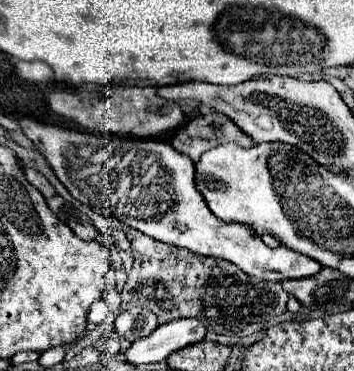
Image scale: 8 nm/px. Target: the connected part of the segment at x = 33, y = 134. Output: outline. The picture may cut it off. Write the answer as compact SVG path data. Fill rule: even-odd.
M33 119L19 121L23 127L23 133L35 143L35 147L43 153L47 163L53 167L59 181L67 187L67 191L81 201L83 205L89 205L93 211L101 215L111 215L129 227L175 247L189 249L197 255L211 255L219 259L227 259L235 263L241 271L245 271L251 277L265 279L265 281L285 281L285 279L301 279L311 277L317 271L321 271L321 263L315 259L309 259L297 251L289 251L287 247L267 247L259 235L247 225L239 223L225 223L217 219L209 207L205 205L205 199L201 199L201 191L197 191L195 183L195 163L191 159L185 159L179 151L173 151L173 147L165 141L155 139L129 139L129 137L117 137L117 135L89 135L81 131L63 129L57 125L43 125Z

